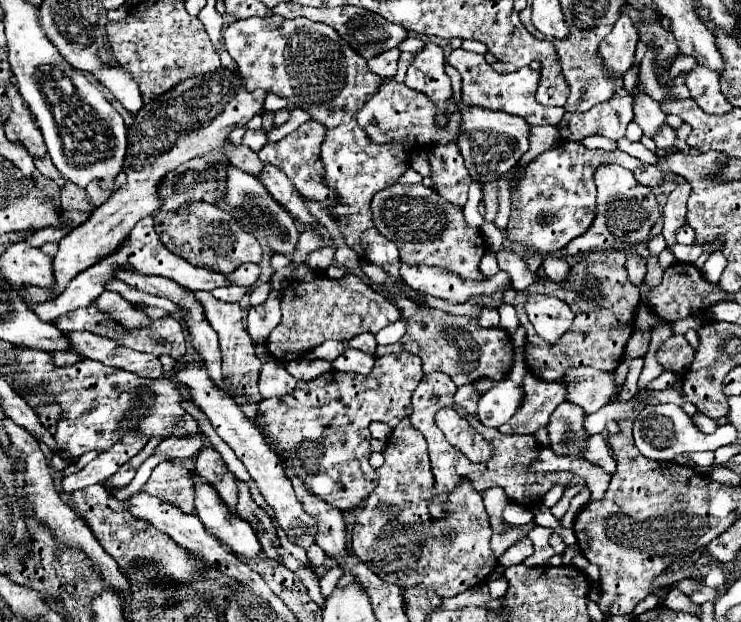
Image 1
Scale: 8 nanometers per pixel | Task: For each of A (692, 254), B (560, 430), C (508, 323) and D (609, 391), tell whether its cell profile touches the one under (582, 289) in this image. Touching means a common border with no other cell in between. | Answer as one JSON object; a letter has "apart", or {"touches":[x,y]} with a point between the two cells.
{"A":"apart","B":"apart","C":{"touches":[516,314]},"D":{"touches":[586,366]}}

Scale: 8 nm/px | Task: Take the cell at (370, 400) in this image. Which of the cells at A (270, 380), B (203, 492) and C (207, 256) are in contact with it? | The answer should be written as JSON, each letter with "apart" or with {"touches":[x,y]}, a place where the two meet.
{"A":{"touches":[283,395]},"B":"apart","C":"apart"}

